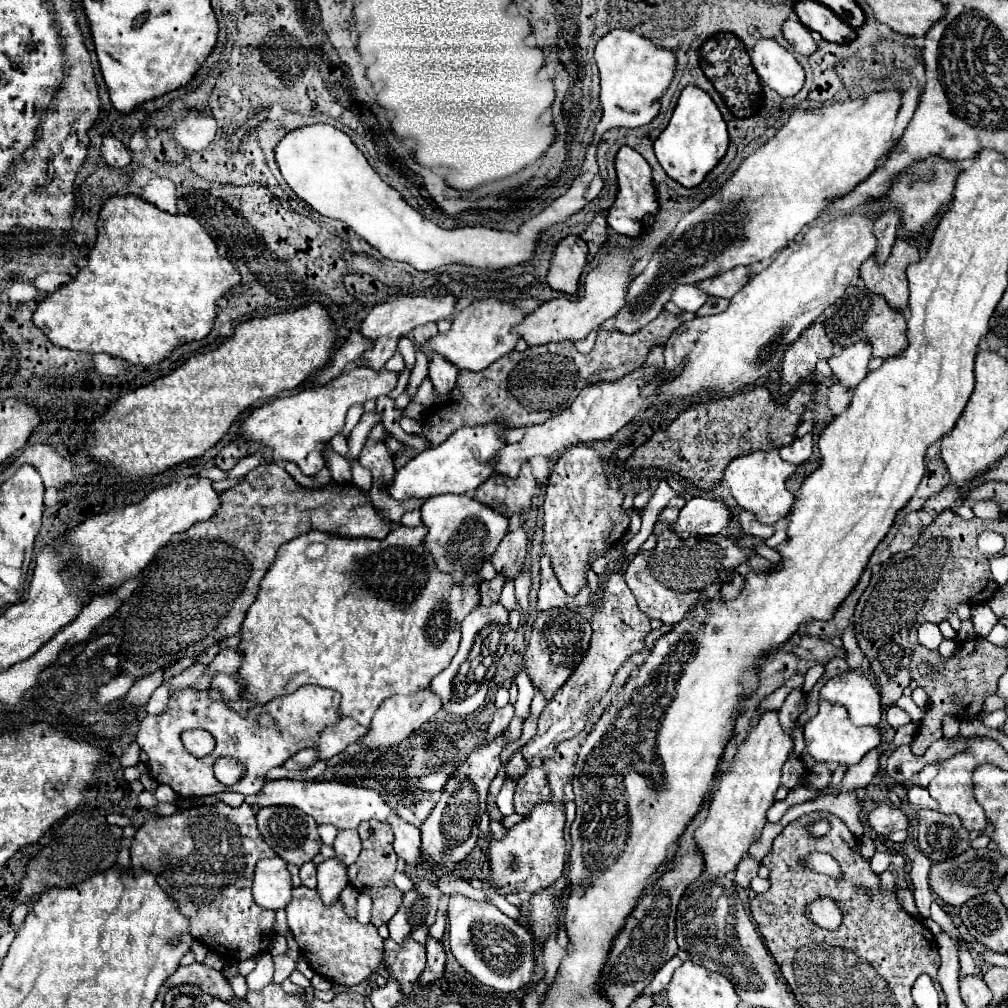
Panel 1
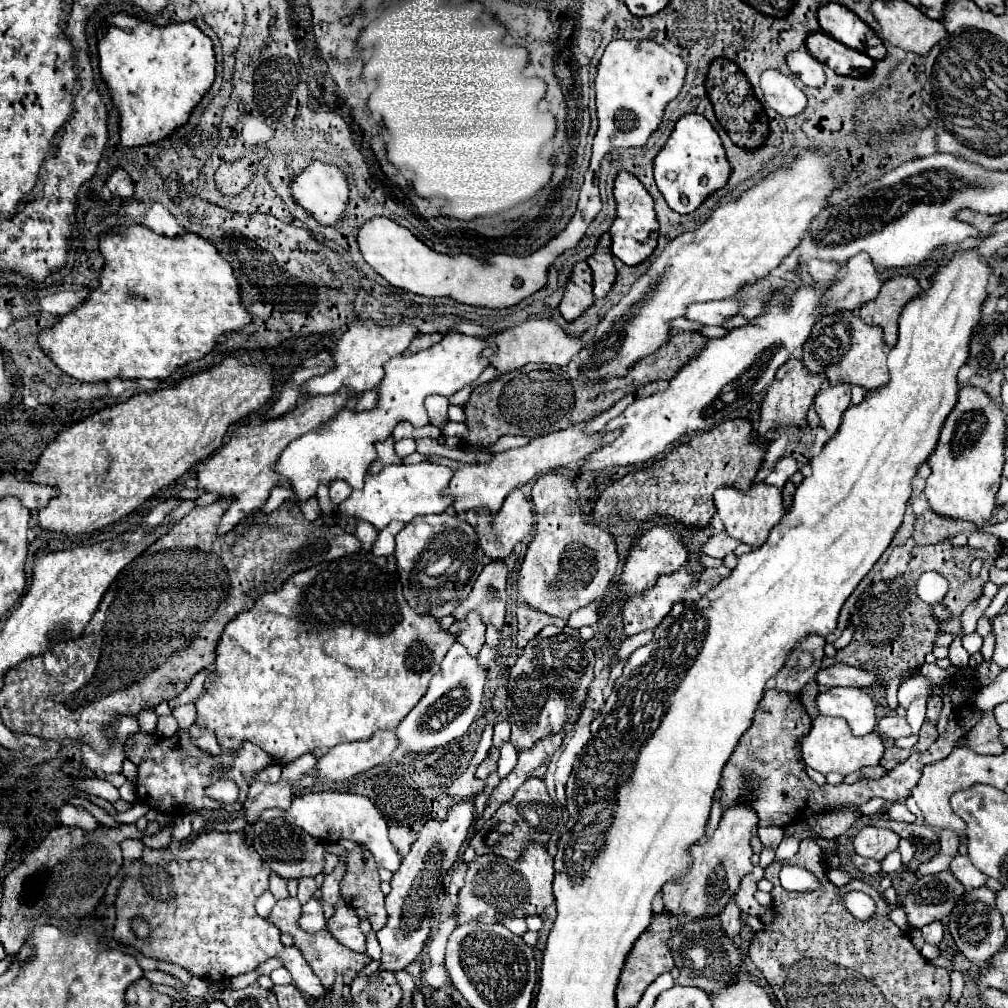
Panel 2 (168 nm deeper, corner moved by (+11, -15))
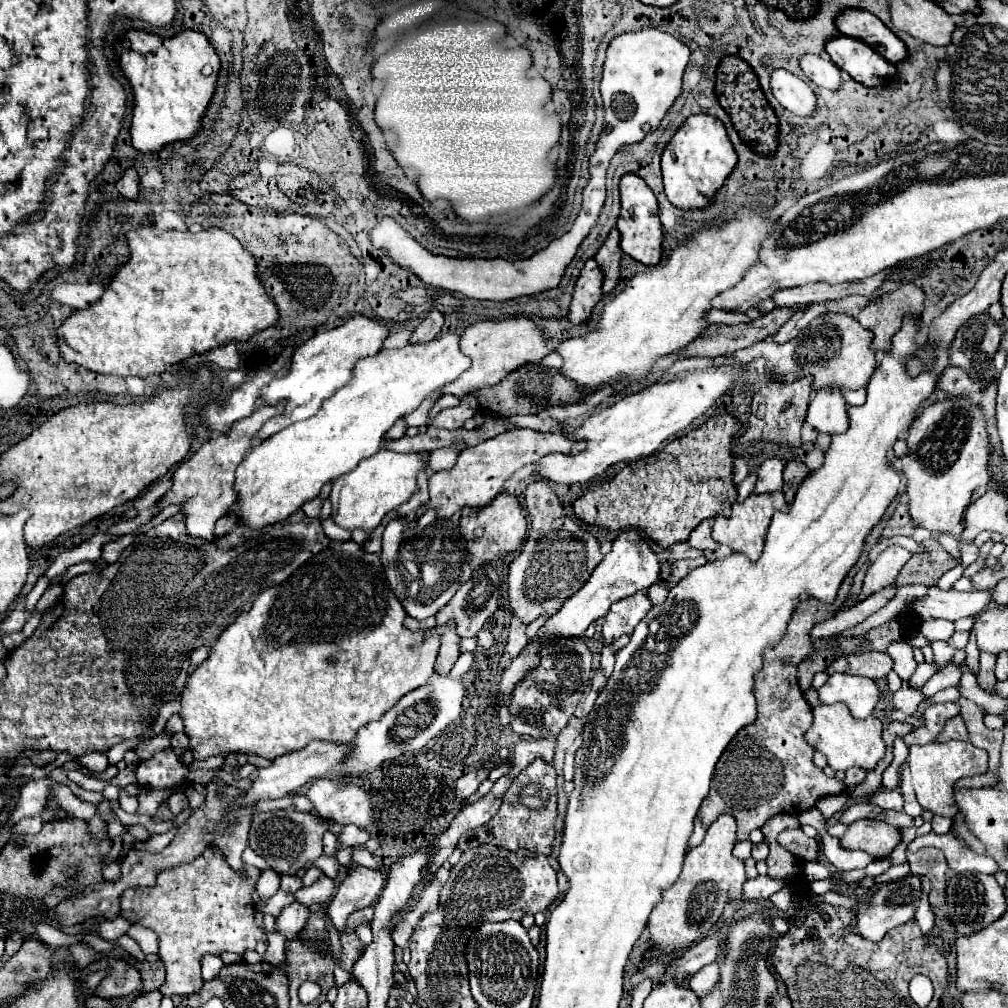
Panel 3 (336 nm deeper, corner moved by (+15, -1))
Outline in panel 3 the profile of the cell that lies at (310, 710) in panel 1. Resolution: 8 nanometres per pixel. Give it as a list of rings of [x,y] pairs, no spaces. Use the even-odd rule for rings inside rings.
[[[169,747],[155,753],[151,759],[141,761],[137,771],[137,783],[145,789],[173,789],[187,787],[189,767],[179,761],[175,751]]]

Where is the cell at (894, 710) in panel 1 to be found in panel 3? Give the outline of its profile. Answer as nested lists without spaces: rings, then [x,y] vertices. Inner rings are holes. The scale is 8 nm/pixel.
[[[903,687],[893,695],[893,707],[903,711],[905,715],[913,715],[917,711],[917,705],[923,701],[925,697],[911,687]]]

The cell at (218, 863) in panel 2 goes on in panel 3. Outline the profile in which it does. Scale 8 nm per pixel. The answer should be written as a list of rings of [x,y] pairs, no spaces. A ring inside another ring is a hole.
[[[209,847],[203,855],[193,859],[191,863],[183,863],[173,869],[165,869],[157,873],[157,883],[153,887],[133,887],[121,895],[121,917],[127,919],[131,925],[143,925],[153,929],[159,937],[159,957],[167,967],[167,979],[159,989],[163,995],[189,995],[197,993],[203,987],[201,977],[201,959],[207,953],[221,955],[225,951],[233,951],[243,955],[249,949],[255,949],[259,941],[267,941],[265,931],[261,931],[255,923],[255,909],[253,909],[253,891],[257,887],[257,877],[261,869],[245,867],[245,873],[235,873],[227,857],[219,847]]]

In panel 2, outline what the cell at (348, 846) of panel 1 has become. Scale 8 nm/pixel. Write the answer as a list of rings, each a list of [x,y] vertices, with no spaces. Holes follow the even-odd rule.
[[[343,861],[339,863],[339,867],[325,875],[325,881],[321,885],[321,893],[323,893],[323,901],[329,903],[329,905],[337,905],[339,903],[339,883],[341,883],[341,877],[345,875],[345,869],[343,869]]]

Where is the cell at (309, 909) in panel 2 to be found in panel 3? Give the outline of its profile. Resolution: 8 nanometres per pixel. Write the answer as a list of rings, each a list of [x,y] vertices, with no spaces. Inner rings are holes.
[[[299,901],[287,905],[281,915],[277,917],[277,931],[285,937],[285,939],[291,939],[295,937],[307,923],[307,917],[309,917],[309,907],[305,905],[299,905]]]

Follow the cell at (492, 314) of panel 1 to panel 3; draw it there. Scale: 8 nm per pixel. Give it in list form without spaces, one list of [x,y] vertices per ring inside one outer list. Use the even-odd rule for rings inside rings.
[[[445,333],[429,343],[409,343],[403,349],[381,349],[377,355],[357,361],[353,381],[343,389],[337,389],[327,401],[323,401],[317,415],[307,421],[297,421],[285,427],[283,431],[255,445],[245,455],[245,461],[237,467],[235,473],[235,491],[239,493],[239,499],[229,511],[235,511],[241,521],[253,529],[261,529],[265,525],[283,521],[291,513],[295,513],[305,501],[315,499],[327,481],[353,471],[361,459],[375,455],[379,451],[379,443],[385,431],[399,417],[405,417],[407,413],[415,411],[425,397],[445,387],[447,383],[457,379],[465,369],[469,369],[469,357],[461,353],[459,341],[459,335]]]

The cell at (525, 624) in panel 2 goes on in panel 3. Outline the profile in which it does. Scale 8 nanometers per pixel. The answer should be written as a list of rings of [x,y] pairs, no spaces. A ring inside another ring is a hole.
[[[515,621],[509,625],[509,639],[507,639],[507,645],[503,647],[503,655],[501,655],[501,663],[499,663],[499,671],[503,671],[511,659],[515,659],[521,649],[527,645],[529,637],[527,637],[527,625],[523,621]]]

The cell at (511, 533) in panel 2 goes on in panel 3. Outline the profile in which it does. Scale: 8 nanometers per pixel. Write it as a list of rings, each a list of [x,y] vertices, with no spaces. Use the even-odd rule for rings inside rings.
[[[503,491],[491,501],[489,507],[481,507],[481,509],[465,507],[461,511],[461,533],[467,539],[469,553],[489,563],[503,557],[509,551],[521,549],[527,535],[527,515],[523,507],[519,505],[517,495]]]

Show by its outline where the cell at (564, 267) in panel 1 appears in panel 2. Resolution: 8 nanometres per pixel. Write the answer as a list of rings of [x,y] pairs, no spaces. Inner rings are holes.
[[[579,263],[575,265],[571,281],[565,287],[565,295],[559,305],[559,311],[567,323],[573,323],[593,303],[595,303],[595,295],[593,295],[591,267],[587,263]]]

